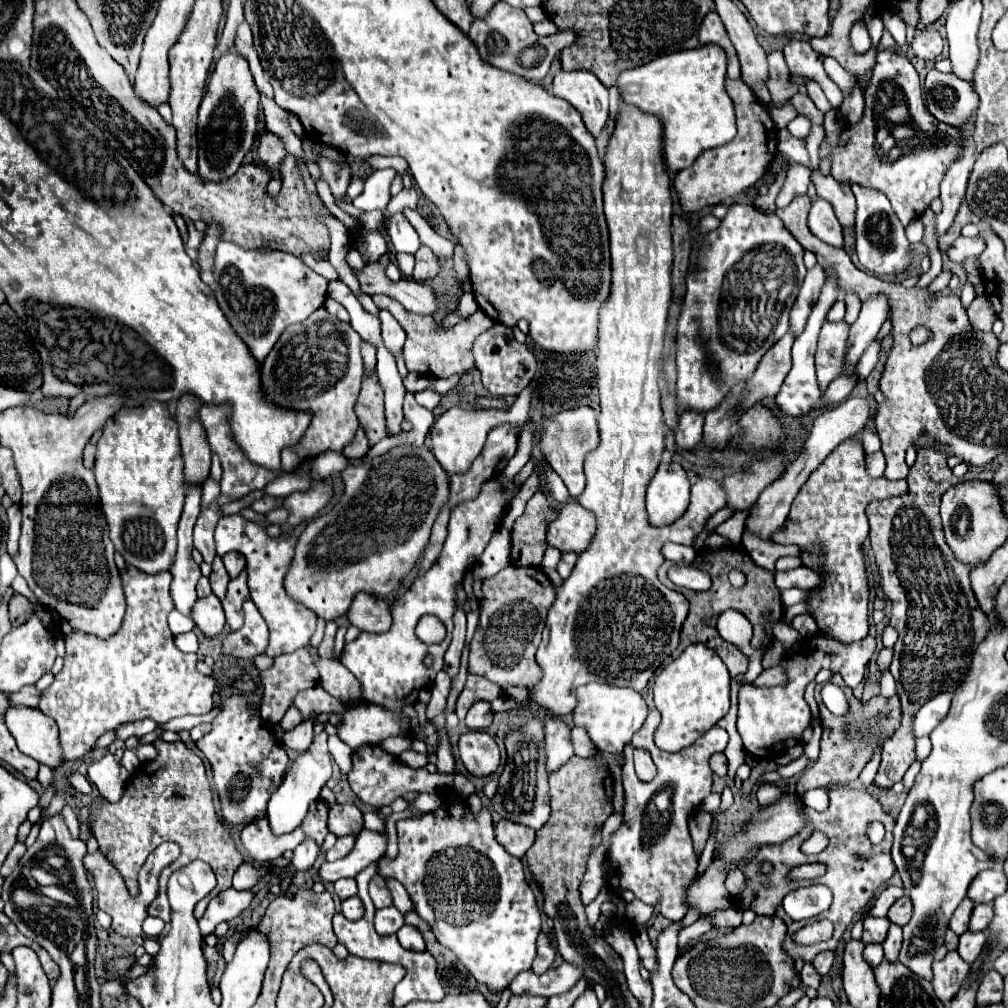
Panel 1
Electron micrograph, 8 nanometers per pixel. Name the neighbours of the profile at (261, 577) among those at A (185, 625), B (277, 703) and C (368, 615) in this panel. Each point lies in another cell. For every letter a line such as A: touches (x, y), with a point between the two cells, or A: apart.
A: apart
B: touches (290, 652)
C: apart

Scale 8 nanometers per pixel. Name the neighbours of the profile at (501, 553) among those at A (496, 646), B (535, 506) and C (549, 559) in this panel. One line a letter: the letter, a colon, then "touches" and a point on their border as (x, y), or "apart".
A: touches (496, 572)
B: touches (510, 546)
C: apart

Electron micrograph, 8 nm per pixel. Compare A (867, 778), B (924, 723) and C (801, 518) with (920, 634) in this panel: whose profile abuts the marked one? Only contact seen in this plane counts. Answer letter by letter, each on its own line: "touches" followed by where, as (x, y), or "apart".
A: touches (878, 766)
B: touches (920, 708)
C: touches (882, 499)

